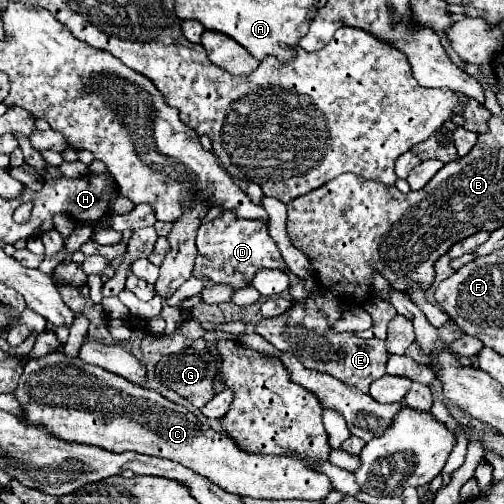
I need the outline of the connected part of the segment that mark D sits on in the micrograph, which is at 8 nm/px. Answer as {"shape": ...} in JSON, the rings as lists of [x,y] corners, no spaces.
{"shape":[[[219,214],[215,220],[203,222],[197,234],[197,250],[199,254],[195,260],[193,276],[213,284],[227,284],[233,290],[247,288],[259,270],[285,268],[285,262],[267,232],[267,224],[233,218],[233,214]]]}

